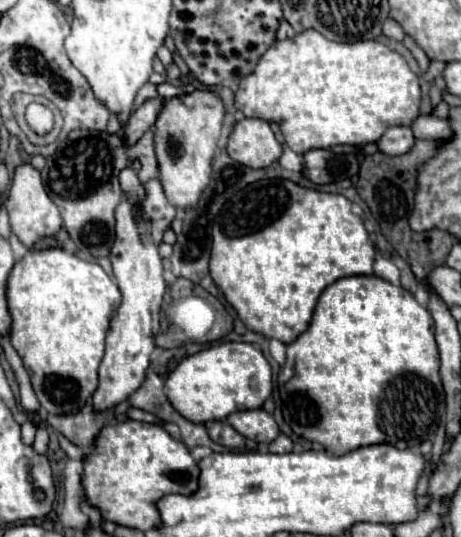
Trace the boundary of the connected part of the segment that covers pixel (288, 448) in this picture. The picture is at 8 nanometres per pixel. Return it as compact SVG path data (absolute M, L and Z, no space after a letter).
M280 434L272 444L270 444L270 452L274 454L284 454L284 452L292 452L292 440L284 434Z

